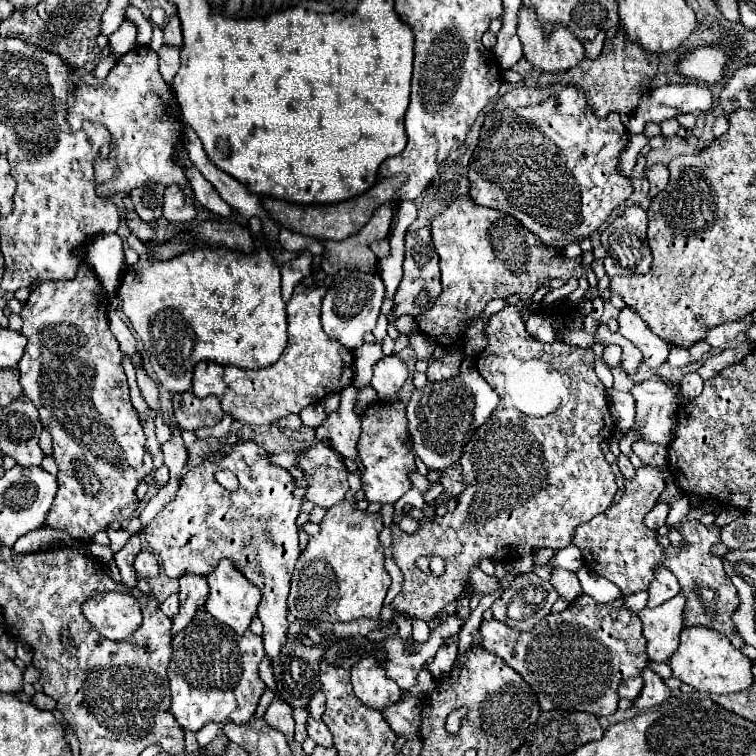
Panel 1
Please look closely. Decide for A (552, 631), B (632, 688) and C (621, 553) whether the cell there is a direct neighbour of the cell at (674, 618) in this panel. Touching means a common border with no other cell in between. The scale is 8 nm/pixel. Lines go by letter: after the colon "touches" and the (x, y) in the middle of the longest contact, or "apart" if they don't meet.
A: touches (643, 636)
B: apart
C: touches (683, 608)

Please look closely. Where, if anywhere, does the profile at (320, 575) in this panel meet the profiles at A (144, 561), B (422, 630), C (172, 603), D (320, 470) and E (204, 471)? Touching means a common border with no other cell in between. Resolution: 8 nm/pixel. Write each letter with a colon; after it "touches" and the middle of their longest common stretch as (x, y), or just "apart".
A: apart
B: apart
C: apart
D: touches (335, 504)
E: touches (290, 580)

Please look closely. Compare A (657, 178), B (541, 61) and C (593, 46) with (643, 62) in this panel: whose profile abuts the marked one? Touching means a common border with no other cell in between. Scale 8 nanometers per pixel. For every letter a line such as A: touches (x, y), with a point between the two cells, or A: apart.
A: apart
B: touches (564, 70)
C: touches (598, 55)

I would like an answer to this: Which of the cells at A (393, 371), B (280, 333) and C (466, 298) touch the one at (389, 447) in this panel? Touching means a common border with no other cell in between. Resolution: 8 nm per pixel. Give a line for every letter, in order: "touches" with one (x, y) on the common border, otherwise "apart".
A: touches (387, 401)
B: apart
C: apart

